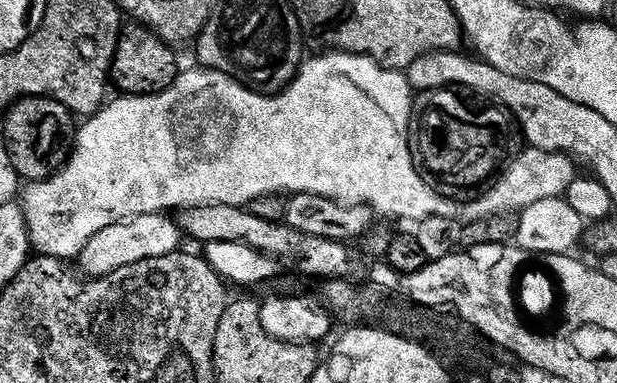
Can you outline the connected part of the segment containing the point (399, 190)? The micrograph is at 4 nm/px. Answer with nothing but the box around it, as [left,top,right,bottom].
[19,50,451,261]

